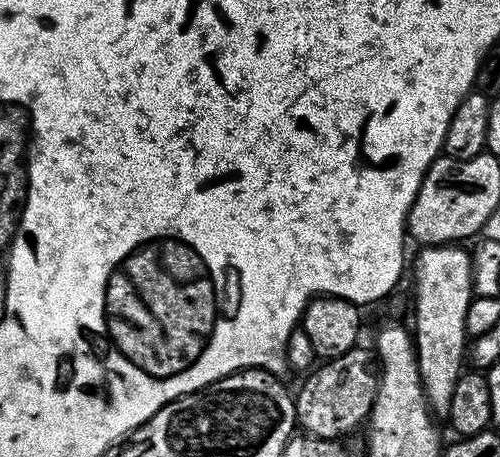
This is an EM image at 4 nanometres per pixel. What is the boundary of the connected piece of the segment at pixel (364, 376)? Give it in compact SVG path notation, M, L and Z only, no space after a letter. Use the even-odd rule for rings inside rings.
M358 346L334 360L326 360L304 377L305 385L295 392L297 424L308 435L323 439L344 437L344 432L366 423L377 397L379 364L374 353Z

